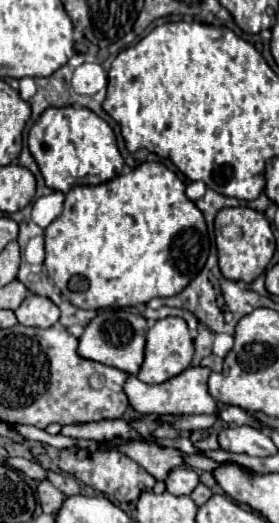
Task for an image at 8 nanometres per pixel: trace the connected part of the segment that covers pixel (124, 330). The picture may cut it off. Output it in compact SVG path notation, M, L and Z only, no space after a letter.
M105 309L85 327L85 333L79 339L77 353L85 359L117 367L121 371L127 371L129 375L137 375L143 363L145 335L147 335L145 317L131 313L127 309Z

